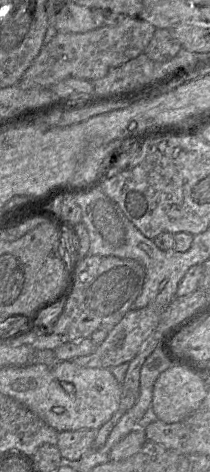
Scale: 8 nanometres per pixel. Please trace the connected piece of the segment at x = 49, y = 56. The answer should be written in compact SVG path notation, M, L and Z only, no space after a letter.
M124 16L114 26L104 25L86 33L61 33L44 44L39 55L22 76L18 85L22 89L46 88L66 78L88 81L100 79L112 69L142 54L155 32L149 22L137 17Z

